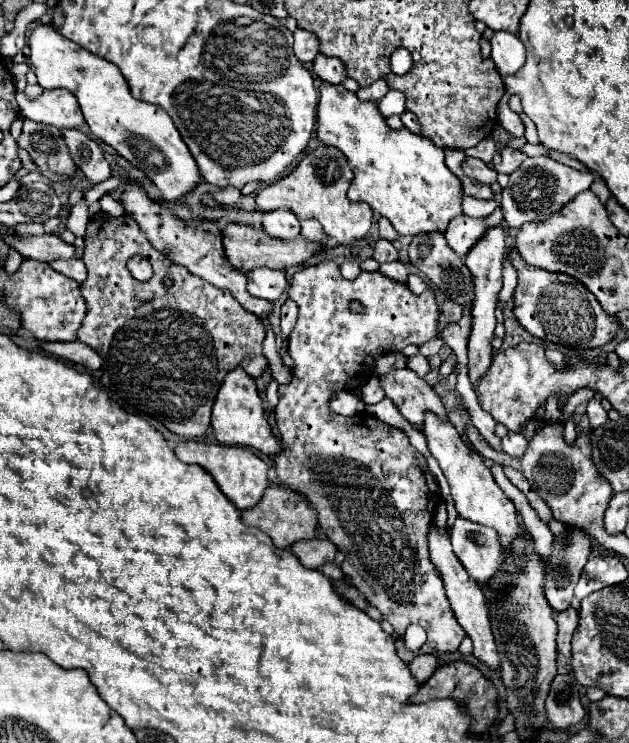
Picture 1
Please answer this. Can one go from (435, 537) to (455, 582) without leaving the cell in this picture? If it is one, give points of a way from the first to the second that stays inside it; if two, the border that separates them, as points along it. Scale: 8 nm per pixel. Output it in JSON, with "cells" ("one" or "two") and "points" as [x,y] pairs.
{"cells":"one","points":[[443,560]]}

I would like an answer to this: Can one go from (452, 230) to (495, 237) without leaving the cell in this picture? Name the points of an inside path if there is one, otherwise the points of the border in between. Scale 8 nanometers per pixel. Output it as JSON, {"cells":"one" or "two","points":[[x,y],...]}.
{"cells":"two","points":[[464,257],[470,251],[470,248],[473,248],[474,244],[478,240],[480,240],[482,236],[484,236],[488,228],[503,223]]}

